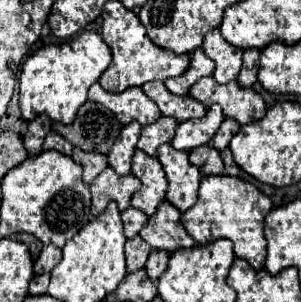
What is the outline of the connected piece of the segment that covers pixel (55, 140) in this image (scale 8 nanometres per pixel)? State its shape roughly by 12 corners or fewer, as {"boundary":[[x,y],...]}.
{"boundary":[[51,131],[43,149],[55,149],[71,155],[73,145],[59,133]]}

